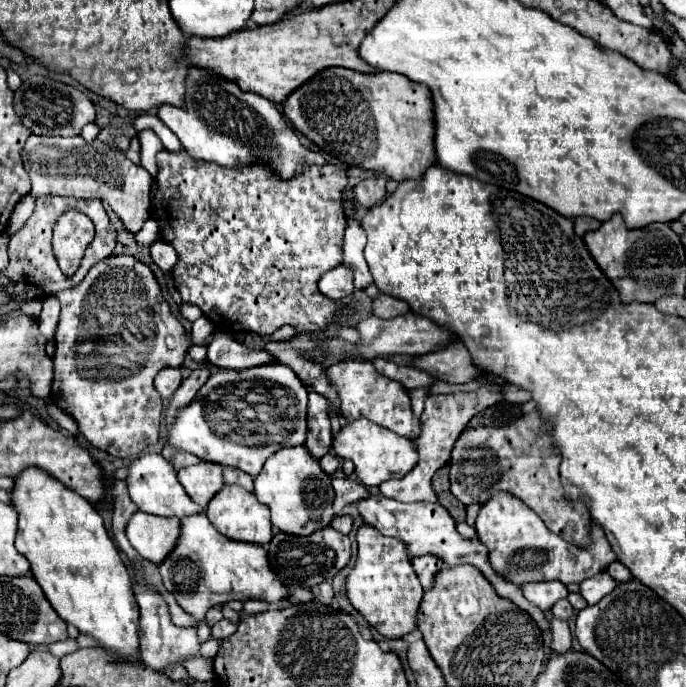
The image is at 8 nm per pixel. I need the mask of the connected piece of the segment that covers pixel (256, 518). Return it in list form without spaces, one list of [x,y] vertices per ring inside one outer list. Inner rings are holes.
[[[226,484],[208,504],[206,514],[210,518],[210,522],[216,526],[216,530],[232,540],[240,540],[240,542],[252,542],[252,544],[266,544],[272,538],[272,524],[270,524],[270,514],[268,514],[268,506],[260,504],[256,500],[256,496],[248,490],[244,490],[242,486],[232,486]]]

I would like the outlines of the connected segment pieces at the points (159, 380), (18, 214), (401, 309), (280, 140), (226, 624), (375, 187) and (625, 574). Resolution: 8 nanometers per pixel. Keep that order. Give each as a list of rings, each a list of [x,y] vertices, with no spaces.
[[[164,368],[158,372],[154,386],[162,398],[168,398],[176,392],[176,388],[180,386],[180,380],[182,380],[182,376],[180,376],[178,368]]]
[[[26,194],[26,196],[16,204],[16,208],[14,208],[14,212],[12,212],[8,232],[10,232],[10,234],[14,234],[16,230],[20,230],[20,226],[30,218],[32,210],[34,210],[34,198],[32,198],[30,194]]]
[[[378,294],[372,302],[372,314],[376,318],[394,318],[394,316],[400,316],[406,312],[410,312],[408,304],[404,300],[388,296],[388,294]]]
[[[190,66],[188,68],[188,92],[186,92],[186,108],[176,108],[176,106],[160,106],[158,108],[158,118],[180,138],[184,150],[196,158],[196,160],[208,160],[224,168],[246,168],[246,166],[268,166],[278,178],[290,180],[298,172],[304,170],[304,166],[312,164],[326,164],[326,158],[320,152],[312,152],[310,148],[302,146],[296,132],[292,126],[286,122],[286,118],[280,114],[276,104],[264,100],[258,94],[252,92],[242,92],[238,86],[232,86],[232,82],[208,72]]]
[[[222,618],[220,622],[216,622],[216,624],[212,626],[212,636],[218,638],[218,640],[224,640],[224,638],[232,636],[234,632],[236,632],[236,624],[232,624],[232,622],[226,620],[226,618]]]
[[[374,176],[374,178],[362,180],[352,188],[354,206],[362,206],[366,210],[380,204],[384,196],[386,196],[386,176]]]
[[[612,562],[612,564],[608,566],[608,570],[610,570],[612,578],[614,578],[614,580],[618,580],[618,582],[626,582],[626,580],[630,580],[630,578],[632,578],[630,570],[628,570],[624,564],[620,564],[620,562]]]

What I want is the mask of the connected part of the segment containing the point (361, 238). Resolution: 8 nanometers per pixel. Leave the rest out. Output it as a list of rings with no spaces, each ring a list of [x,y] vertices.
[[[354,219],[347,220],[347,227],[344,236],[342,264],[350,266],[354,274],[354,286],[364,288],[372,282],[370,270],[364,260],[364,246],[366,246],[366,234],[360,223]]]

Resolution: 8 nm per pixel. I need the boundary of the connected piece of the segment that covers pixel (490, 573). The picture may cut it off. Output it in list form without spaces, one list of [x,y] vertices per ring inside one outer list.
[[[370,494],[368,498],[362,498],[356,502],[356,508],[360,512],[360,516],[364,518],[366,524],[374,526],[378,532],[382,532],[384,536],[392,536],[402,540],[408,546],[408,552],[412,556],[422,556],[422,554],[434,554],[438,558],[442,558],[448,566],[460,566],[460,564],[472,564],[476,566],[486,578],[488,582],[494,586],[494,590],[504,596],[510,598],[516,606],[520,606],[522,610],[526,610],[542,630],[548,630],[548,622],[544,618],[544,614],[540,610],[536,610],[536,606],[532,606],[524,596],[522,590],[510,582],[506,582],[504,578],[500,578],[488,562],[488,550],[484,544],[480,544],[478,538],[462,538],[456,532],[456,522],[452,520],[452,516],[448,514],[446,508],[442,508],[440,504],[422,504],[422,502],[412,502],[412,504],[404,504],[404,502],[396,502],[390,498],[384,498],[382,494]]]

